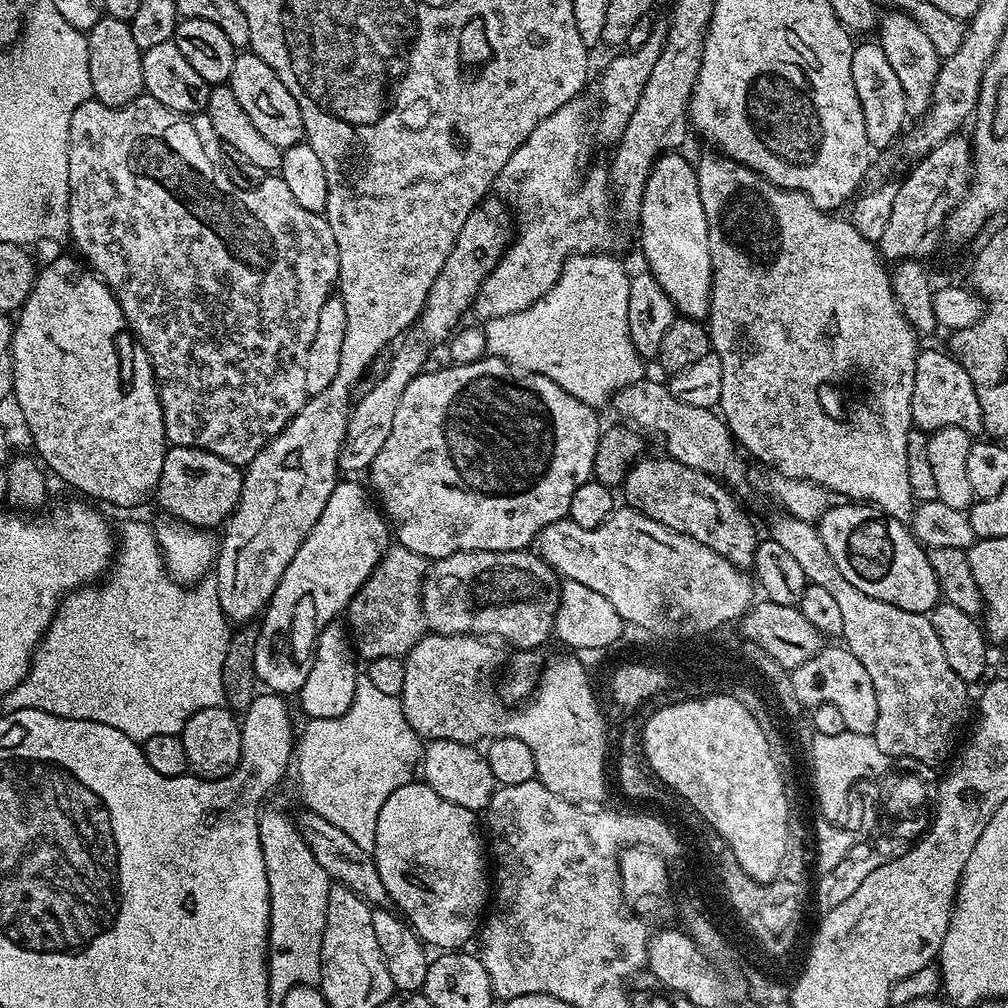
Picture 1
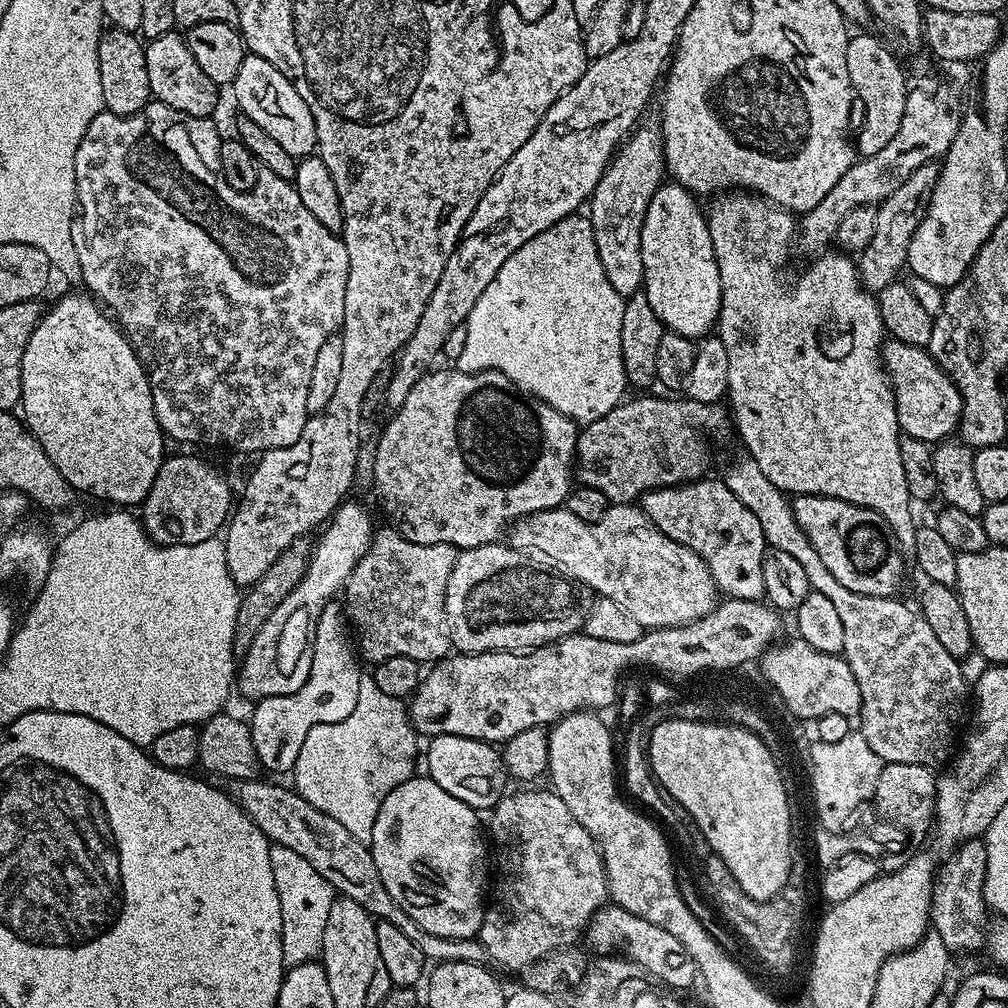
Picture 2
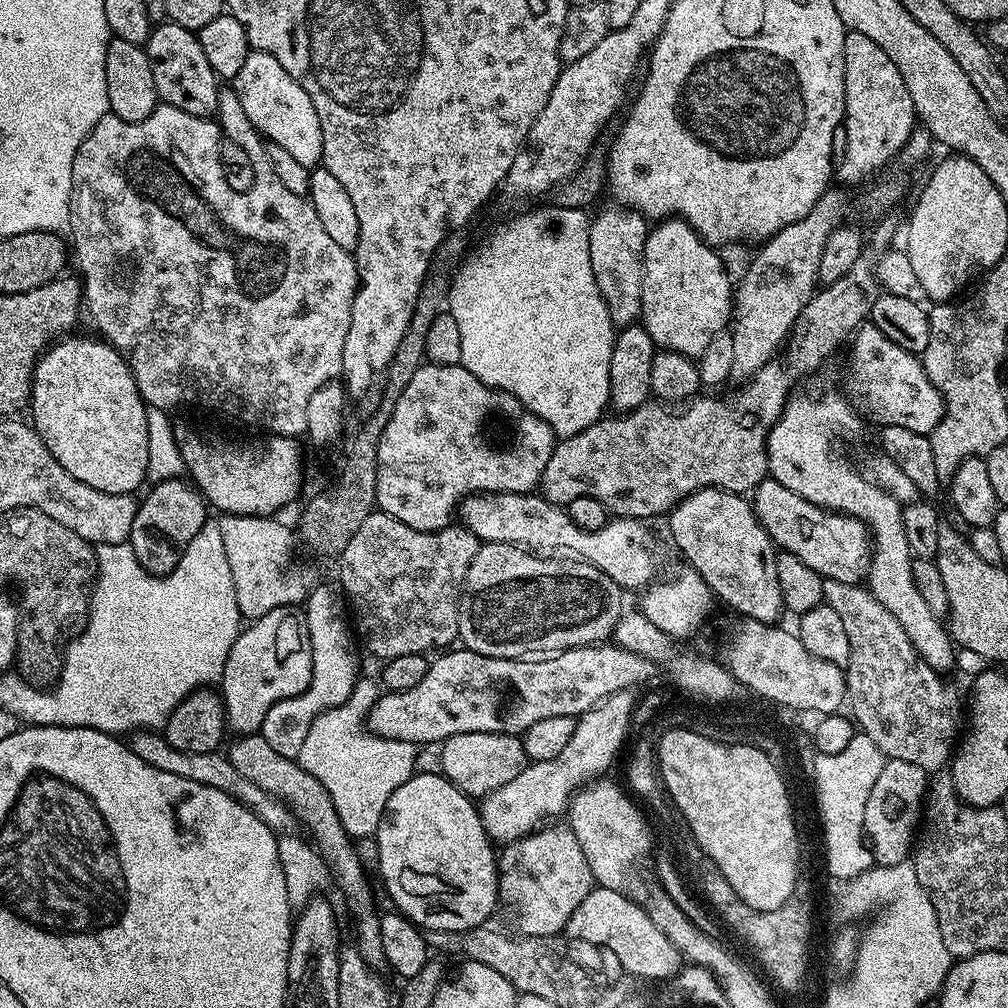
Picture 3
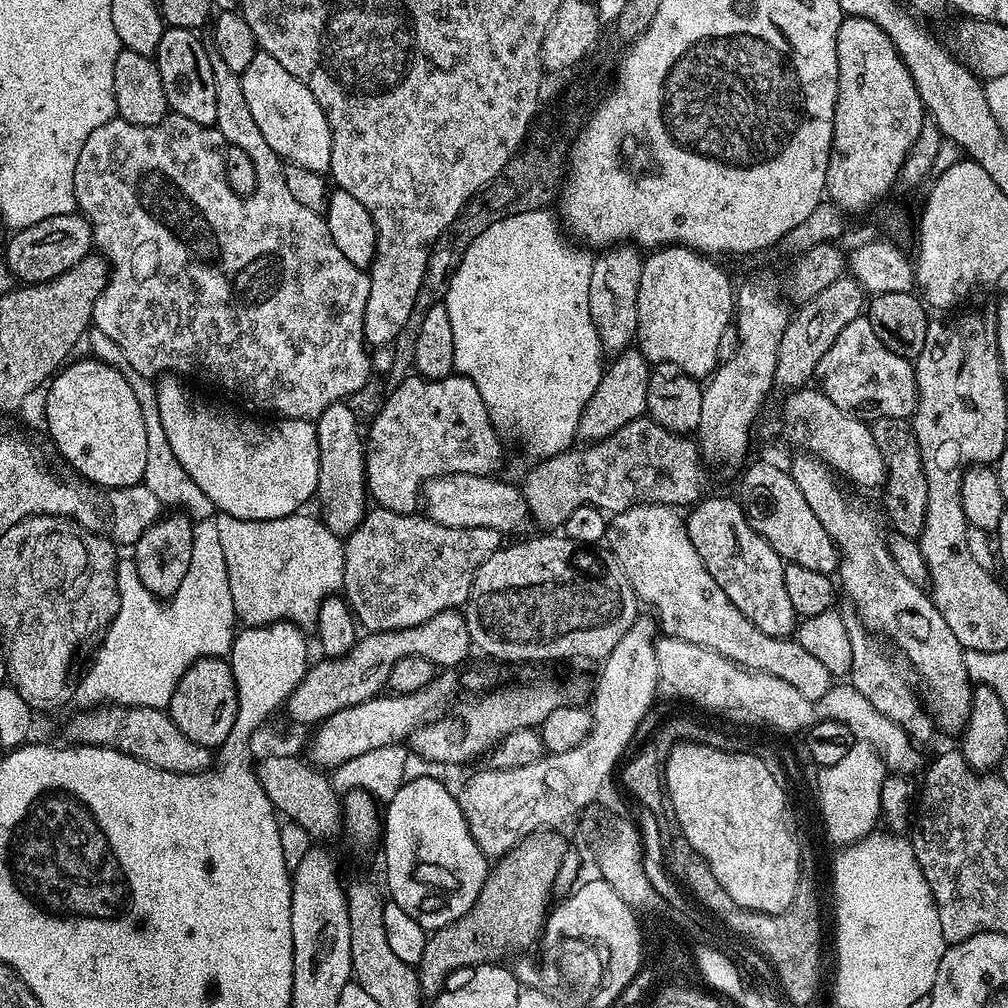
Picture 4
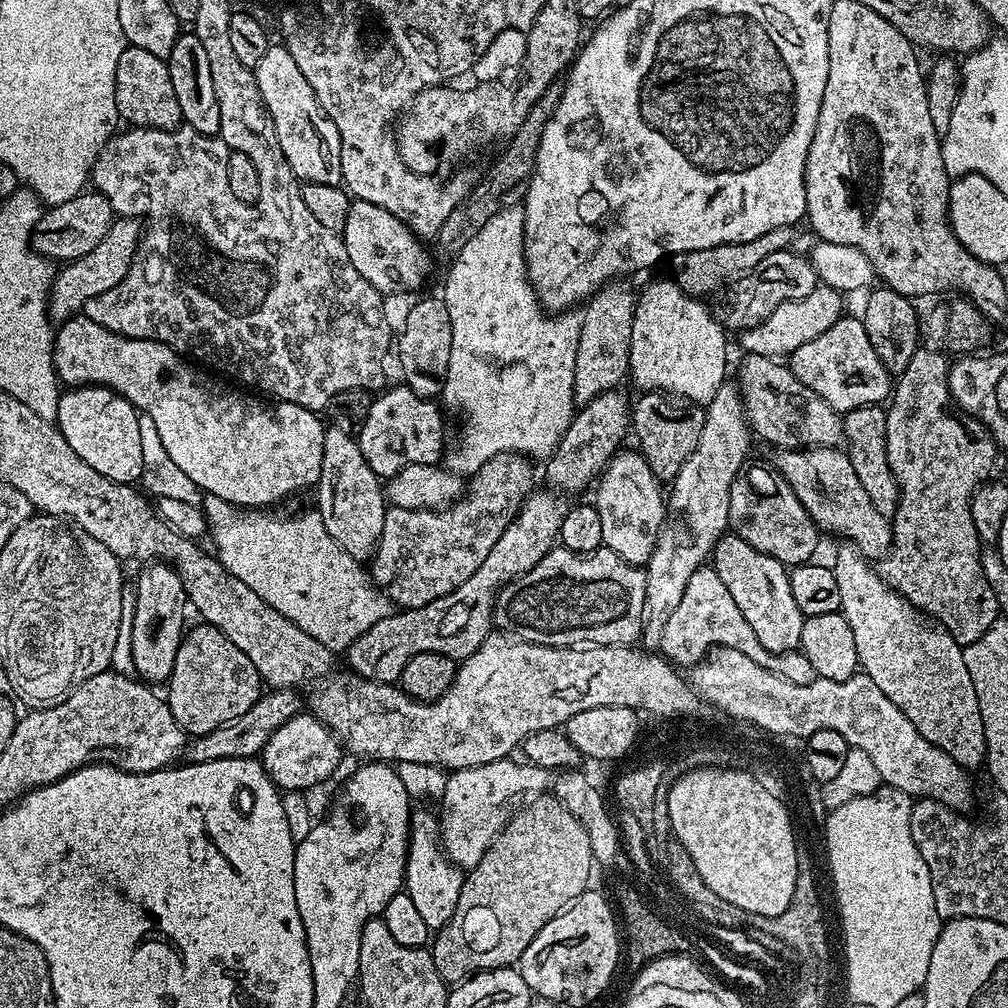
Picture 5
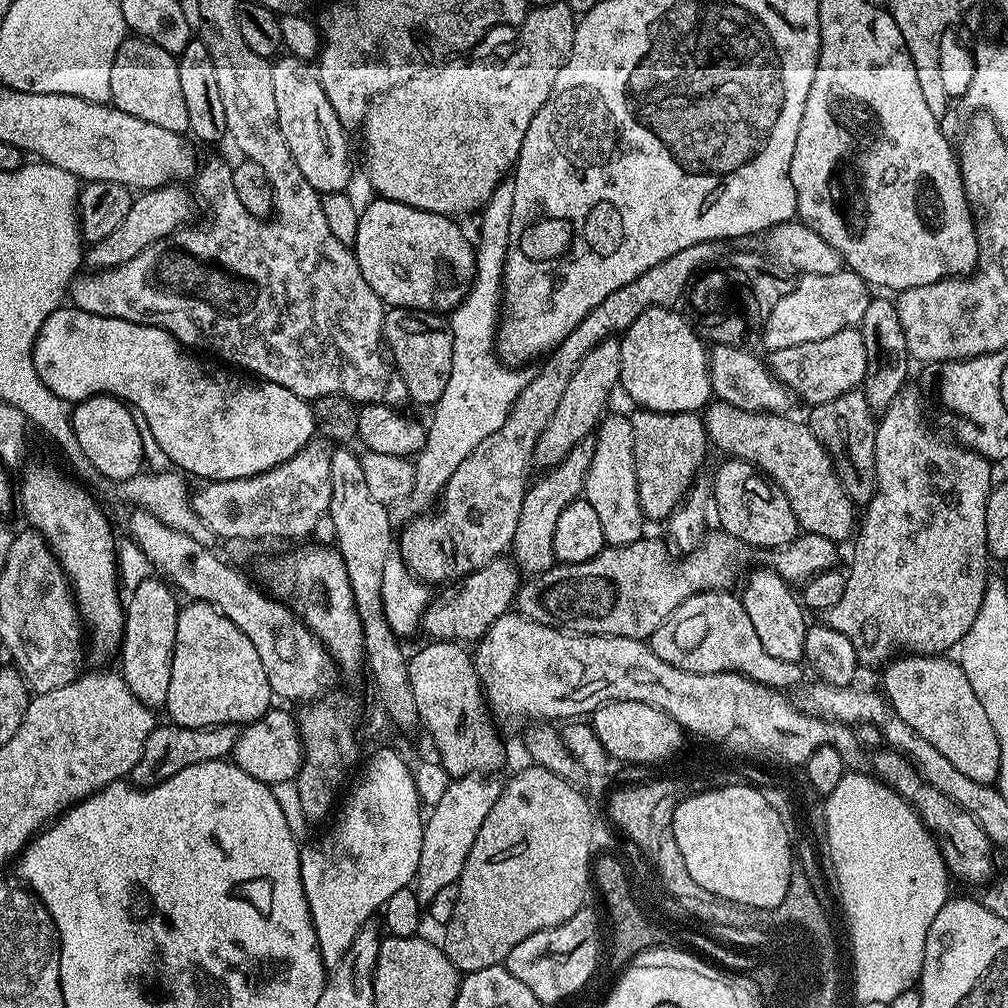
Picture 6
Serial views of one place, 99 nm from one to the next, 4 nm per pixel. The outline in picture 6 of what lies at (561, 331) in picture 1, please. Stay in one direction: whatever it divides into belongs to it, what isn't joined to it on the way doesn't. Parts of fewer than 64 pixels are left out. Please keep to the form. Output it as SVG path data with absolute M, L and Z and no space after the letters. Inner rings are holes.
M501 182L482 209L484 221L480 224L480 244L478 240L474 248L476 279L472 281L464 301L450 316L454 334L454 362L450 366L450 382L446 382L442 398L434 405L433 412L436 413L432 421L427 421L424 448L414 457L416 481L408 497L398 505L399 511L405 512L405 517L421 515L433 507L434 501L443 493L450 474L462 466L478 442L490 438L490 434L494 434L494 430L506 422L516 399L529 382L529 377L523 376L519 367L505 364L496 351L496 329L502 315L504 262L513 206L514 186L511 182Z

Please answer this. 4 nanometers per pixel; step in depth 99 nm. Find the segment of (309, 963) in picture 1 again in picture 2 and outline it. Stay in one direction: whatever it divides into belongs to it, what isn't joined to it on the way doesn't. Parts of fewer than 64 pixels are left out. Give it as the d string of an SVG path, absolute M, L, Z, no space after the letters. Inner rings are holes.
M272 844L270 847L270 870L274 870L274 886L278 890L278 902L282 906L282 958L285 965L307 964L320 956L322 930L326 930L326 917L330 915L330 906L337 898L337 893L302 858L302 854L294 854L281 844Z

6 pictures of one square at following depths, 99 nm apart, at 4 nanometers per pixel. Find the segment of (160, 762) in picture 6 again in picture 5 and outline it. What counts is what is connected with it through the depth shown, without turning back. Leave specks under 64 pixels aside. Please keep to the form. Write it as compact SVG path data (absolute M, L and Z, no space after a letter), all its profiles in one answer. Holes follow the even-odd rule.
M291 688L265 691L260 700L254 702L254 706L250 706L250 710L239 716L237 720L231 720L218 726L210 734L202 734L189 739L186 744L187 763L201 764L222 758L259 757L263 753L266 742L270 742L270 734L274 734L274 730L278 730L278 726L290 722L290 718L301 715L301 712L302 696L299 691Z

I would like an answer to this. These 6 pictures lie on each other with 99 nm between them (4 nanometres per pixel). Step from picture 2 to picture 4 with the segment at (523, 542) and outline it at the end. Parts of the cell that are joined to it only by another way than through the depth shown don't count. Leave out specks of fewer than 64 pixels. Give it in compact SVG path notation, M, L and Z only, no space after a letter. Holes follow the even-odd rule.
M450 474L439 476L424 483L422 504L428 507L427 519L447 528L492 528L507 534L530 524L528 507L523 491L512 484L503 484L492 476L474 474Z

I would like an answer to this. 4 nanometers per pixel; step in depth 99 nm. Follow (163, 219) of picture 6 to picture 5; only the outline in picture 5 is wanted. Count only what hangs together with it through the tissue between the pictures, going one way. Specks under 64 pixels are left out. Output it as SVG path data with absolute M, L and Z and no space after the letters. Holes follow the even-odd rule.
M113 219L106 238L102 238L102 242L98 242L98 246L90 250L90 254L82 254L82 258L67 261L52 281L52 294L48 302L51 319L56 322L71 320L83 313L86 302L90 302L98 294L106 294L111 288L117 288L132 269L141 235L142 224L139 219Z

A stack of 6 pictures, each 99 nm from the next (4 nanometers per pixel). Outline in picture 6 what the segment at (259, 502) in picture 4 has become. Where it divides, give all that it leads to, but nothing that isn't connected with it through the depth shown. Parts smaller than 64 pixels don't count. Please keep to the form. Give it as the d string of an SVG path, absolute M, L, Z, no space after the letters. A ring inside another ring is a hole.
M61 306L54 314L50 314L46 322L43 323L42 330L35 342L34 350L35 369L38 370L39 377L43 384L54 390L60 400L68 404L77 404L82 400L88 400L92 396L110 395L127 402L135 411L142 415L148 422L148 428L154 434L158 444L168 456L171 465L174 465L183 473L190 473L201 476L201 481L211 482L213 480L237 480L238 478L250 478L270 469L285 464L290 458L294 458L303 450L308 443L317 435L316 419L312 413L312 404L303 400L294 390L286 390L286 386L278 386L269 380L259 378L245 378L227 367L216 368L213 372L208 372L208 368L200 360L195 360L193 353L183 347L179 340L175 340L172 333L164 328L154 327L152 324L132 323L126 319L118 319L113 316L90 314L89 311L82 311L75 306Z

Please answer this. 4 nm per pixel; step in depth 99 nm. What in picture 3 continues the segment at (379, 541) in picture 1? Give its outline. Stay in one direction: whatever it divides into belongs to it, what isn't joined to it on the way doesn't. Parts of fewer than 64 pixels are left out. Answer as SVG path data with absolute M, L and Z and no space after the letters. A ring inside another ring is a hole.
M299 607L272 609L260 619L253 619L236 637L224 675L218 681L227 727L236 734L259 733L263 719L276 702L307 690L311 672L310 634L305 613Z

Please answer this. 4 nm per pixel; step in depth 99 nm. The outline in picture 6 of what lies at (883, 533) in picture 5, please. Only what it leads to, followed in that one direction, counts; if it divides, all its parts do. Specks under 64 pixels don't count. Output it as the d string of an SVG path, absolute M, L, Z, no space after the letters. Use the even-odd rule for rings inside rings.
M717 399L709 403L703 409L702 419L704 428L708 432L709 441L716 444L722 451L728 452L729 457L743 460L745 464L753 469L759 470L767 476L772 483L777 484L786 494L790 502L790 510L794 510L794 518L800 524L805 533L813 532L822 538L830 538L837 542L843 542L848 535L853 535L858 524L858 508L846 495L844 486L836 468L832 464L830 454L818 442L811 427L807 423L799 424L787 415L773 415L771 412L751 412L750 410L739 409L738 406L728 405L726 401Z

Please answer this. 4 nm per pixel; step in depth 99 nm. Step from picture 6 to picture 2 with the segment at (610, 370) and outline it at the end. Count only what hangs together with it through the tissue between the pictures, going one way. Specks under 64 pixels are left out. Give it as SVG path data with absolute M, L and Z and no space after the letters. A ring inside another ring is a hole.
M637 127L621 143L617 153L612 157L607 170L602 174L598 186L590 197L592 212L592 237L598 246L598 256L606 270L606 278L610 278L610 286L618 290L618 294L625 298L641 291L644 282L644 267L642 266L642 222L646 218L648 199L656 193L666 176L664 163L664 137L660 135L659 127Z

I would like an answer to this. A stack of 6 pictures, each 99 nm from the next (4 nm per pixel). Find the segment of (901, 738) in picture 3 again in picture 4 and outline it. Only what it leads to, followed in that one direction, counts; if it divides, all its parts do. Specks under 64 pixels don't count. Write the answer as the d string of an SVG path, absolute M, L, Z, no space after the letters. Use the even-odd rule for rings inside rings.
M850 602L838 608L842 622L846 626L846 634L850 634L850 654L852 655L852 671L850 673L850 684L890 722L894 722L904 733L912 737L913 741L928 740L934 733L934 725L925 709L916 701L916 696L912 693L912 688L908 685L908 680L904 677L904 672L875 644L873 633L864 626L864 621L856 612Z

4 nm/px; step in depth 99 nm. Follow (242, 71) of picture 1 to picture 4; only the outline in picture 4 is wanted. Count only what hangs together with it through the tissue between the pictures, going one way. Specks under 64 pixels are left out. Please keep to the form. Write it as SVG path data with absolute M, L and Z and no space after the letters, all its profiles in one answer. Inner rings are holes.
M257 51L254 62L250 62L250 66L239 73L239 77L254 121L280 159L306 166L306 170L327 173L330 169L332 131L322 106L318 106L307 86L298 82L298 78L294 78L294 74L290 74L290 70L278 62L278 58L270 58L270 54L261 51Z

